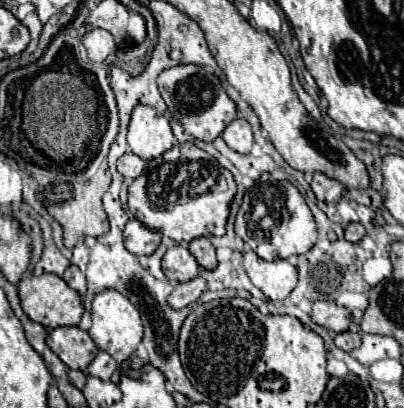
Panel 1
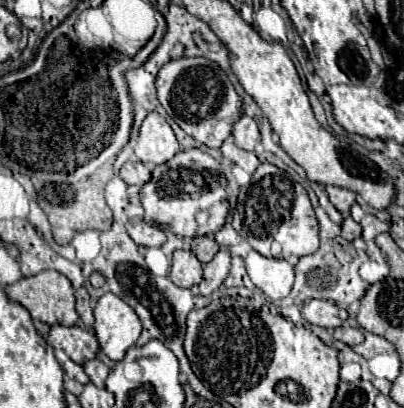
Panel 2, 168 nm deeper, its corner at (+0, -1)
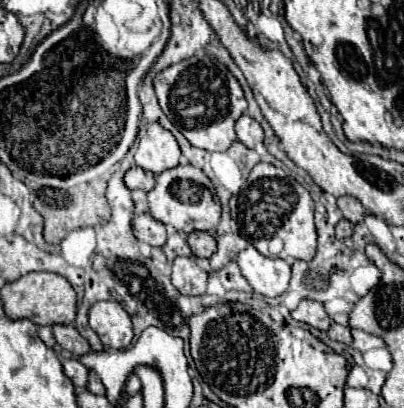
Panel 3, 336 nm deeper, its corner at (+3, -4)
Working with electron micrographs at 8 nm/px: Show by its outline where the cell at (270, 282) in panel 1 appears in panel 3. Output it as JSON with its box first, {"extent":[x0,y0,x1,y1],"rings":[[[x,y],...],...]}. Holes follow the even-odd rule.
{"extent":[236,246,290,298],"rings":[[[248,246],[236,256],[236,262],[254,292],[266,298],[286,292],[290,282],[290,264],[286,260],[262,256],[254,246]]]}

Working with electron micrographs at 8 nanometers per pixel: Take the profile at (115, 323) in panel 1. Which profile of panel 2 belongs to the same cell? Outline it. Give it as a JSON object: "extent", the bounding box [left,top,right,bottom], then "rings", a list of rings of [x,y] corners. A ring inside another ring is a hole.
{"extent":[95,295,141,361],"rings":[[[103,295],[95,309],[95,335],[101,351],[111,361],[121,361],[129,347],[133,347],[141,335],[141,321],[137,313],[117,295]]]}

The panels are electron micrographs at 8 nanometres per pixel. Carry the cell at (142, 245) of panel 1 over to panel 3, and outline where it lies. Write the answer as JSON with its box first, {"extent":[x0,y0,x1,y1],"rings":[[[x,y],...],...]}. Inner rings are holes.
{"extent":[132,214,166,246],"rings":[[[150,214],[134,216],[132,226],[134,226],[134,236],[140,242],[146,242],[150,246],[164,246],[166,226],[162,222],[158,222],[158,220],[154,220]]]}

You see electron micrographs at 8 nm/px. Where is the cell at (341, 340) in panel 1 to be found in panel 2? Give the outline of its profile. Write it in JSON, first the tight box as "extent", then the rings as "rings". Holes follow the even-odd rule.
{"extent":[333,325,363,347],"rings":[[[341,325],[341,327],[337,327],[335,331],[333,331],[333,337],[337,339],[337,341],[343,341],[345,345],[349,345],[349,347],[355,347],[355,345],[359,345],[361,341],[363,341],[363,331],[361,329],[353,329],[351,325]]]}

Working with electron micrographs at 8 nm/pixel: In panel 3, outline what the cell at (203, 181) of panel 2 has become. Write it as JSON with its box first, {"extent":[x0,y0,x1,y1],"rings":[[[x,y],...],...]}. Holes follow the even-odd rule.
{"extent":[148,166,220,232],"rings":[[[176,166],[156,176],[154,190],[148,192],[150,214],[168,226],[174,226],[178,232],[196,232],[206,230],[212,232],[220,222],[220,200],[214,194],[214,186],[208,176],[194,166]]]}

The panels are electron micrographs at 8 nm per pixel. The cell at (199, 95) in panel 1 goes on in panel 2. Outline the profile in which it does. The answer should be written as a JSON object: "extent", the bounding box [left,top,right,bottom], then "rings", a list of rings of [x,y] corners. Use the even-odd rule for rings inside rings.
{"extent":[157,57,243,147],"rings":[[[181,57],[165,63],[157,75],[157,99],[167,115],[193,139],[207,147],[221,147],[231,127],[243,115],[243,101],[217,63],[203,57]]]}

